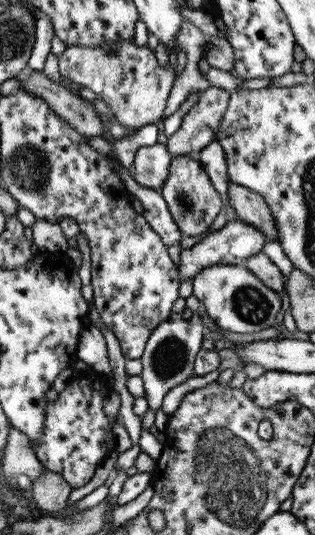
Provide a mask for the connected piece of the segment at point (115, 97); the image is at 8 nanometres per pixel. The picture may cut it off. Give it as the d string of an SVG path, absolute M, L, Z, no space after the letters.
M134 40L116 42L116 50L108 52L100 46L82 48L70 46L58 56L60 75L80 87L96 93L97 103L116 123L128 132L136 132L146 124L158 124L166 110L166 100L175 84L176 75L169 64L161 67L156 52L145 46L138 46Z

